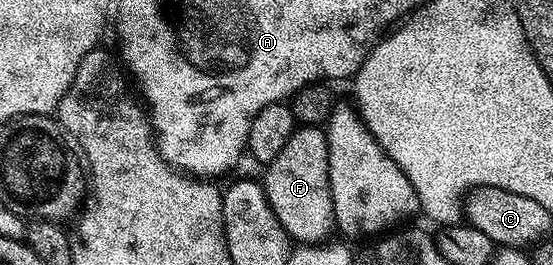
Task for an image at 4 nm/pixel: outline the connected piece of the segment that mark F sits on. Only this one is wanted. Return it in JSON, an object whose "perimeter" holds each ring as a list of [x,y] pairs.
{"perimeter":[[[317,126],[298,127],[279,158],[272,160],[264,172],[265,197],[290,241],[301,246],[324,245],[335,232],[326,133]]]}

